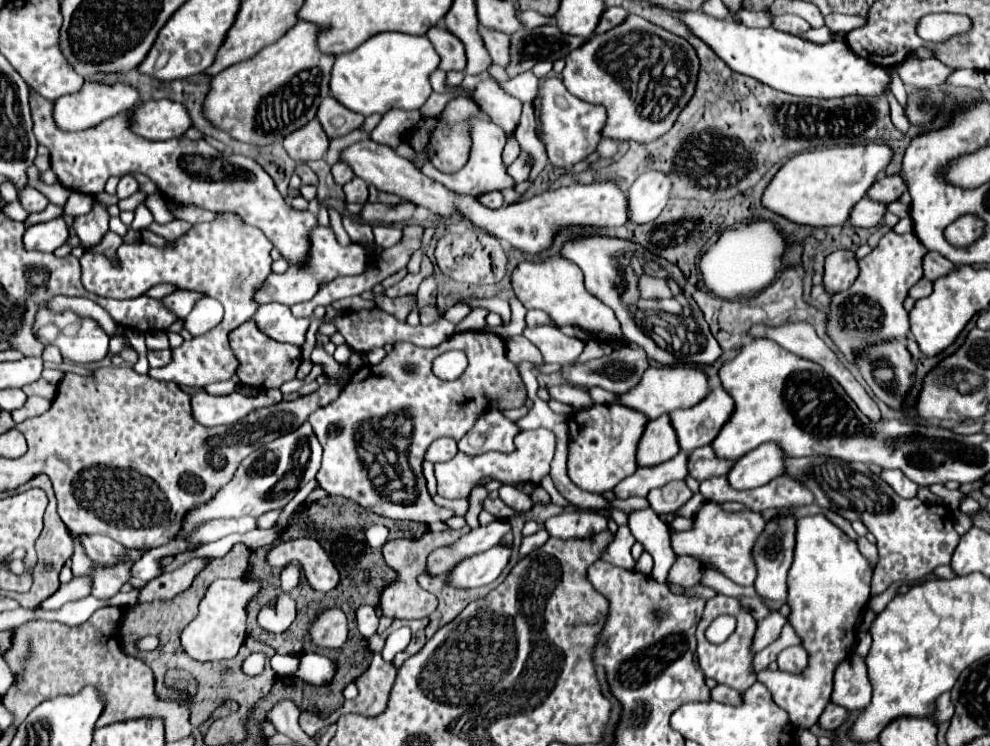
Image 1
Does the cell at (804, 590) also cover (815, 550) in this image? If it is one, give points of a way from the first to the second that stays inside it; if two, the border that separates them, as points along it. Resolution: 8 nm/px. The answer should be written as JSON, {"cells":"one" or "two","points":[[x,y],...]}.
{"cells":"one","points":[[804,558]]}

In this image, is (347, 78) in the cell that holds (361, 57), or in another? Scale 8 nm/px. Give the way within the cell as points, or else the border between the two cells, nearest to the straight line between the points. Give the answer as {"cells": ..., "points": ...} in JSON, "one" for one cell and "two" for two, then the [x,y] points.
{"cells":"one","points":[[353,67]]}

